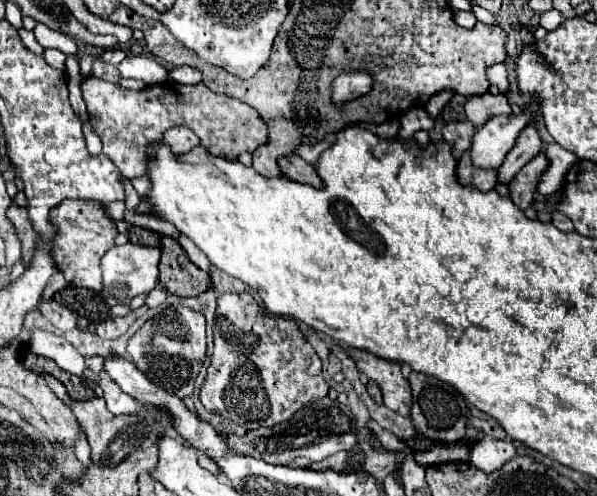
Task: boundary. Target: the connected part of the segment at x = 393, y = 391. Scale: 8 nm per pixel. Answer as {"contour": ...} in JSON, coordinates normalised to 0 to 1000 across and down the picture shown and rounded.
{"contour":[[[578,702],[588,722],[598,730],[601,750],[615,754],[615,762],[628,766],[642,790],[642,815],[672,835],[672,839],[688,839],[688,778],[685,766],[675,762],[672,742],[665,730],[648,730],[645,722],[628,722],[628,714],[595,706],[595,702]]]}

